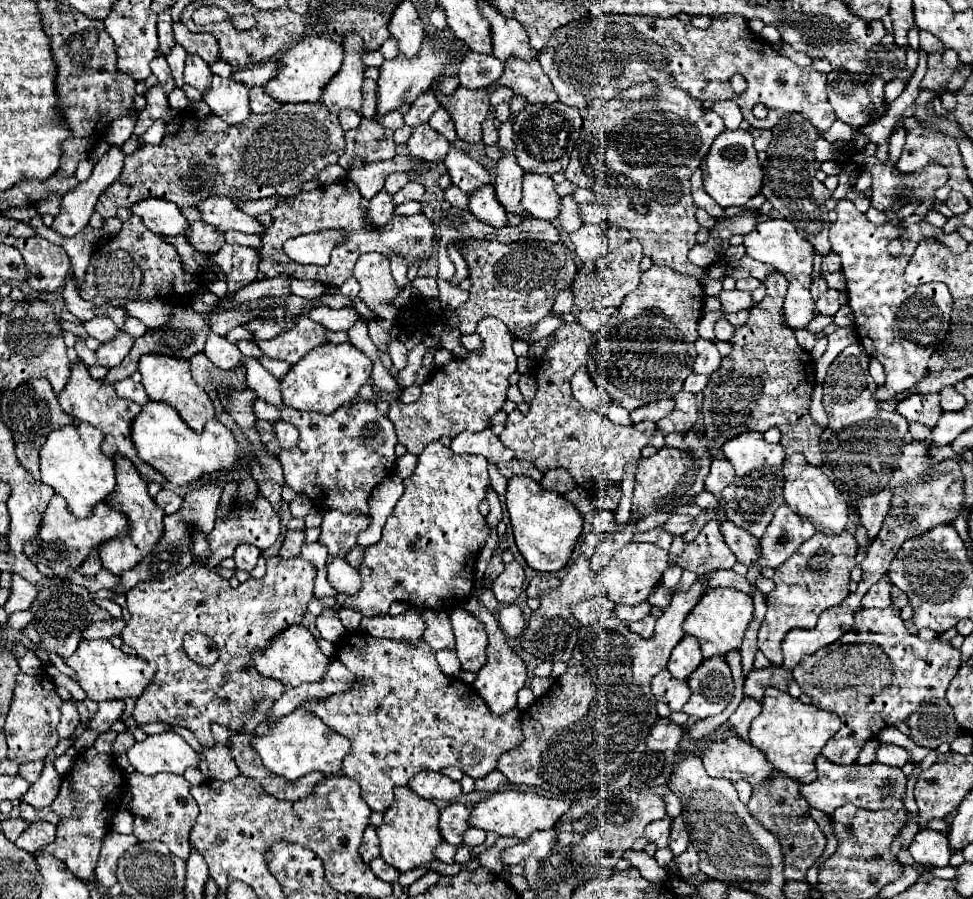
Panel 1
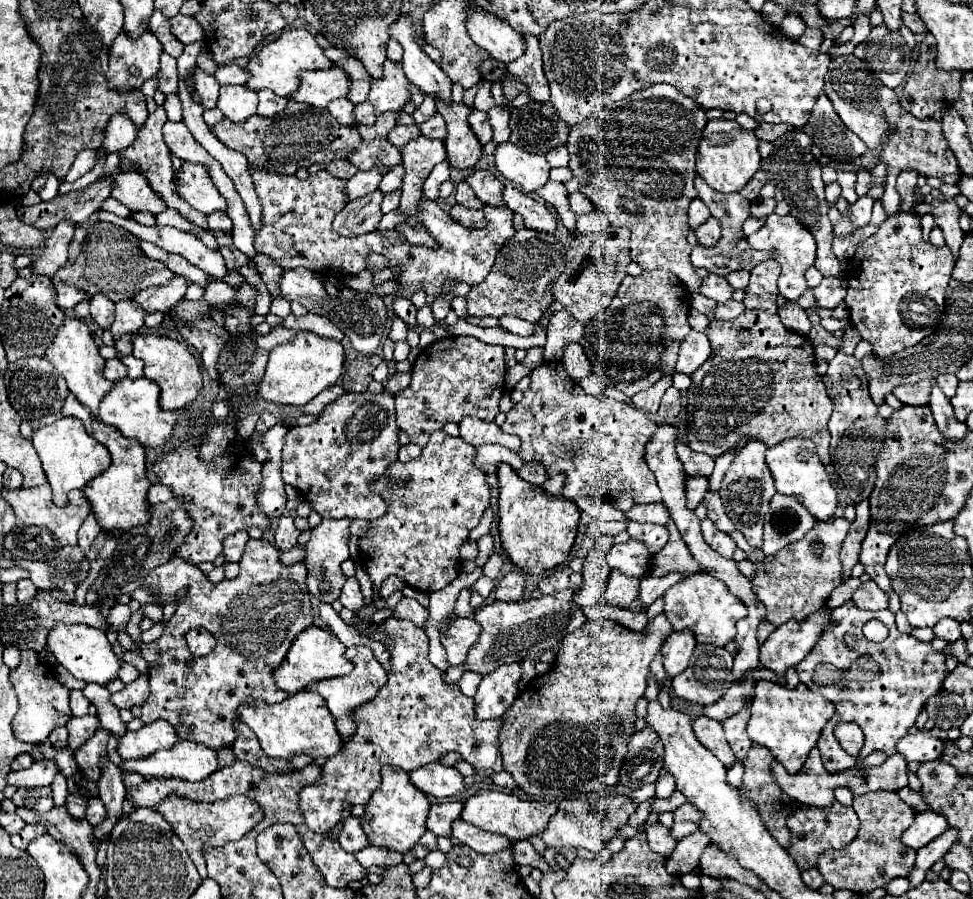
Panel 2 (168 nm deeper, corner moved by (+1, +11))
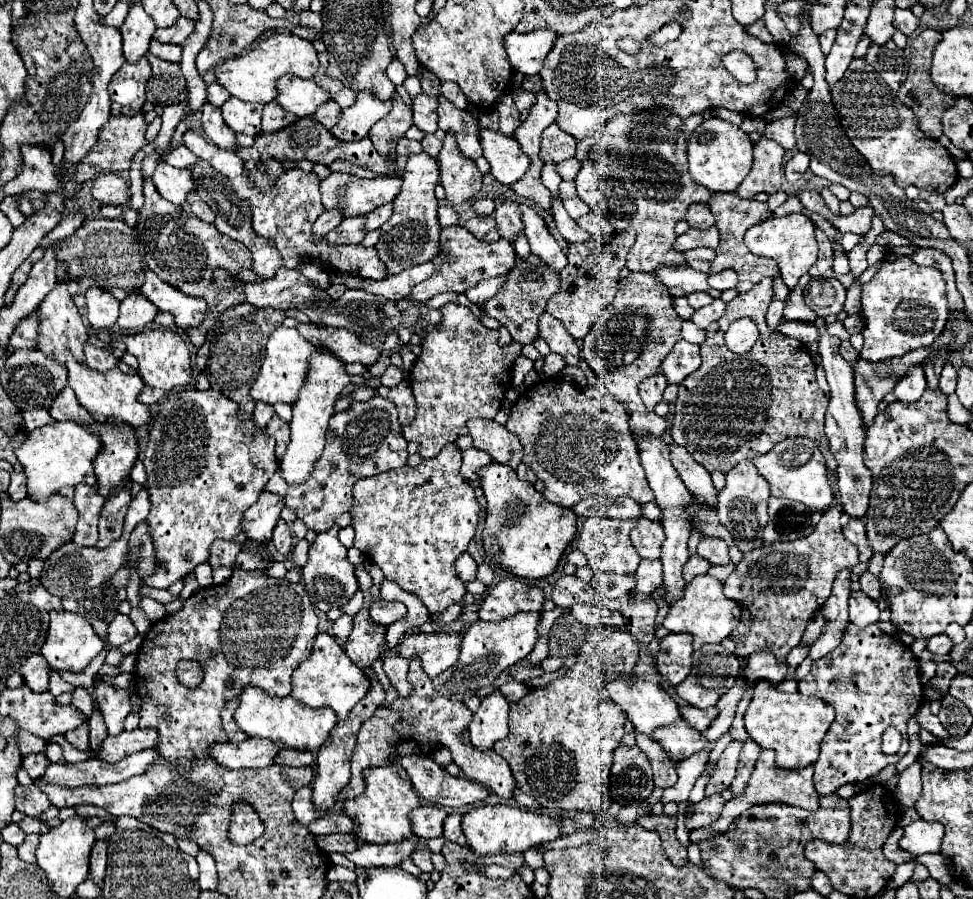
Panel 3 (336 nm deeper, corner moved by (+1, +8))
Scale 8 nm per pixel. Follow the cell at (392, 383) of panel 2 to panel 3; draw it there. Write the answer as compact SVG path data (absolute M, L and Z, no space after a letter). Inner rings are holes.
M403 379L399 385L395 385L391 389L389 387L377 387L377 391L379 391L381 397L387 397L389 401L395 403L395 407L399 411L401 427L409 425L415 419L415 411L417 411L415 409L415 397L411 393L411 387L409 387L407 379Z

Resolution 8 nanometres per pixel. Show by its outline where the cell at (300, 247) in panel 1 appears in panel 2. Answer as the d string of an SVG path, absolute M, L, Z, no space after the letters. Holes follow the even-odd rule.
M379 190L367 194L365 198L357 198L347 202L347 206L335 214L333 232L341 236L359 236L377 230L383 212L381 212L383 194Z

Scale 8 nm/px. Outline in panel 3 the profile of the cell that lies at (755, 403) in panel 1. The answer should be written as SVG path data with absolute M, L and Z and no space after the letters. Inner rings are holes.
M763 279L759 285L755 285L747 293L739 293L733 301L727 303L725 315L715 321L707 329L707 341L701 345L701 367L691 373L691 377L683 379L679 385L679 397L675 401L675 419L671 425L671 437L677 445L685 447L693 459L697 459L709 473L721 471L727 473L733 469L739 461L743 459L753 459L757 455L765 455L773 449L775 443L787 439L787 437L807 437L811 439L819 451L825 457L827 469L837 469L837 461L833 453L829 451L825 433L823 433L823 423L825 423L825 411L827 411L827 397L819 389L815 381L815 361L813 357L805 351L805 345L799 339L785 337L785 335L769 335L769 327L765 323L765 313L773 297L773 279ZM737 317L747 317L757 323L761 335L753 349L749 353L737 355L731 353L725 345L723 333L727 327L733 323Z

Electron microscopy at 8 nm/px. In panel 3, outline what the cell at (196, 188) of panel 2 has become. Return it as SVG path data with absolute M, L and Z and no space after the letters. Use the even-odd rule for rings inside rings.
M159 161L157 169L151 175L151 181L155 183L157 193L175 205L183 205L183 201L187 199L187 193L195 191L195 183L189 171L171 167L165 161Z

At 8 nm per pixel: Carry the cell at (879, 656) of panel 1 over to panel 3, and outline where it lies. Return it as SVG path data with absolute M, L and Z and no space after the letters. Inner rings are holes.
M875 623L865 629L849 625L841 645L813 661L809 675L797 681L797 689L799 693L821 697L833 705L837 715L823 739L821 755L815 761L813 783L819 797L835 793L845 783L865 781L907 753L907 719L917 713L923 701L919 675L919 663L911 649L897 637L883 633ZM887 727L895 727L903 735L901 749L895 755L883 755L881 751L881 737Z

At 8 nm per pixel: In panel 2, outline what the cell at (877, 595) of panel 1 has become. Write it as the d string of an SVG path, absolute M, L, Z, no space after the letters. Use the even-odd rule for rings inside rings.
M867 580L859 586L859 590L851 598L855 606L863 610L883 610L889 606L889 594L883 592L875 580Z

